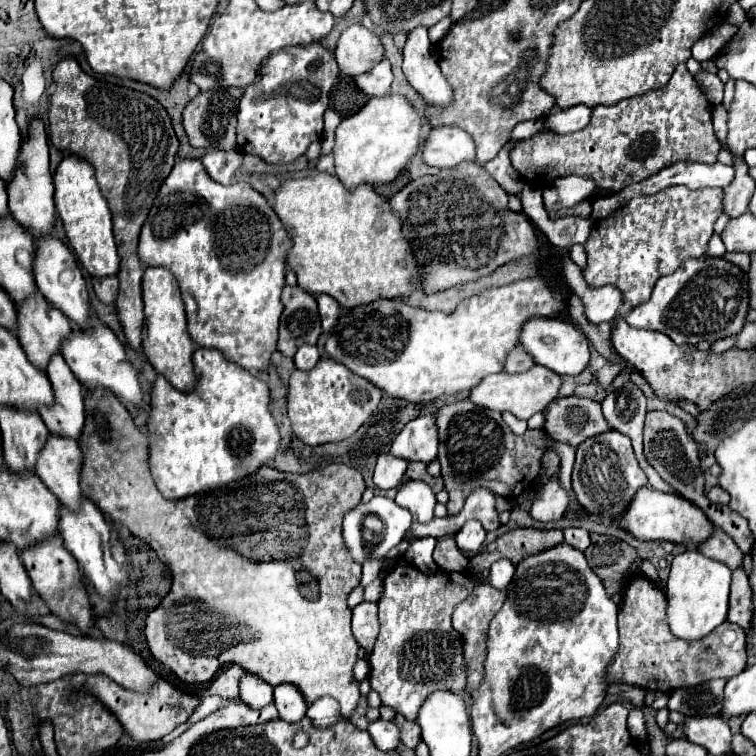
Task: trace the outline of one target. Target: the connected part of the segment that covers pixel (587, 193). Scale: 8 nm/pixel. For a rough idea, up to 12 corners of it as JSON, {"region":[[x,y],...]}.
{"region":[[560,177],[542,199],[546,211],[574,207],[590,199],[596,183]]}

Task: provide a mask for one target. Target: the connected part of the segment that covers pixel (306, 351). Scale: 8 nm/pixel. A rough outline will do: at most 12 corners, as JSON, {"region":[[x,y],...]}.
{"region":[[302,345],[294,355],[296,367],[312,369],[320,359],[314,345]]}

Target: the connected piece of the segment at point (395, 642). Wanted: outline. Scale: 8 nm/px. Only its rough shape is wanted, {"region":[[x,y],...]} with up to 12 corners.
{"region":[[400,561],[384,577],[370,685],[416,721],[464,691],[452,611],[476,587]]}

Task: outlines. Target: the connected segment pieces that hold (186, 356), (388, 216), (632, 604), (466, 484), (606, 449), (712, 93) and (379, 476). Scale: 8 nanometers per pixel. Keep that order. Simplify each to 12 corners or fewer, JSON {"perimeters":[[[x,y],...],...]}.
{"perimeters":[[[146,267],[142,351],[176,389],[196,385],[174,275]],[[288,179],[274,211],[302,291],[408,299],[418,263],[370,185]],[[634,577],[610,683],[668,693],[746,667],[746,633],[670,633],[664,591]],[[470,399],[440,407],[438,461],[448,515],[486,487],[534,487],[544,429],[514,435]],[[618,431],[578,445],[572,491],[602,523],[648,485]],[[708,73],[696,75],[700,89],[714,105],[722,103],[724,83]],[[378,455],[372,481],[392,489],[404,481],[408,461]]]}

